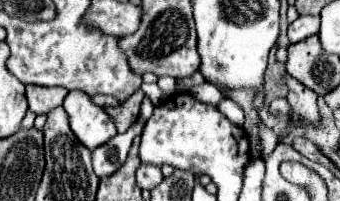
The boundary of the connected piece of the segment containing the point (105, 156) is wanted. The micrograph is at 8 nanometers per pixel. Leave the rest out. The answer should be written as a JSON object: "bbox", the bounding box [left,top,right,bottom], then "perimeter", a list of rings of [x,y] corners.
{"bbox":[92,97,152,177],"perimeter":[[[144,97],[142,101],[142,109],[140,109],[140,115],[138,119],[134,121],[134,125],[126,131],[126,133],[118,133],[116,137],[112,137],[110,141],[106,141],[106,145],[100,145],[98,149],[92,151],[92,165],[94,165],[94,173],[98,177],[106,177],[106,175],[112,175],[124,161],[126,161],[126,155],[128,155],[128,149],[132,145],[132,139],[136,135],[140,135],[144,123],[148,121],[148,117],[152,115],[152,101],[150,97]]]}

